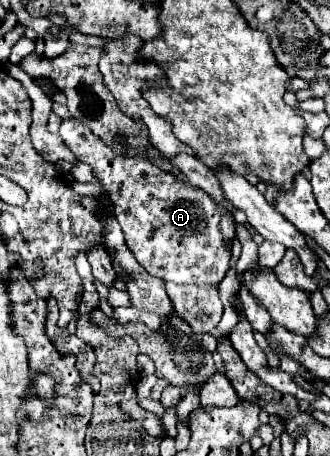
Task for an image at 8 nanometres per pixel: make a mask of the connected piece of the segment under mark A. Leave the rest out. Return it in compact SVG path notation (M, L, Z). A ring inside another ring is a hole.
M65 119L59 137L73 155L87 163L93 175L97 175L115 205L115 217L121 223L125 245L149 275L173 283L195 285L217 285L225 277L235 227L231 213L219 207L215 199L201 189L187 187L171 173L161 171L139 155L117 155L79 119Z

